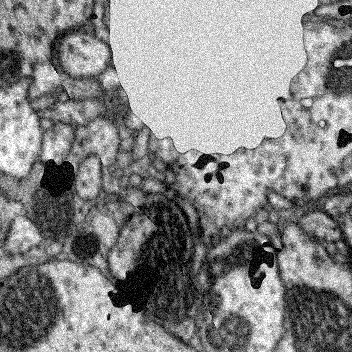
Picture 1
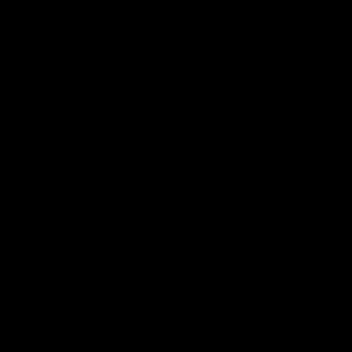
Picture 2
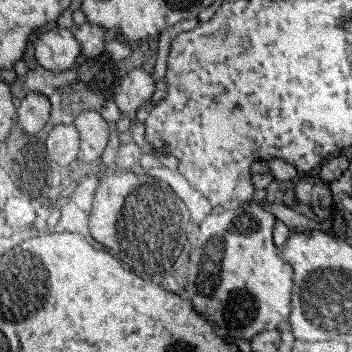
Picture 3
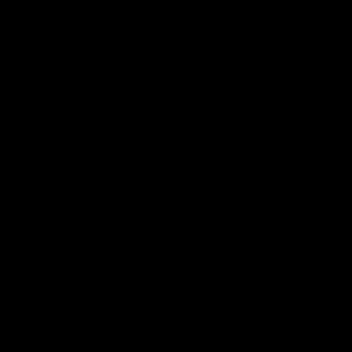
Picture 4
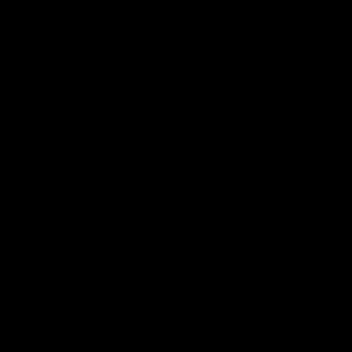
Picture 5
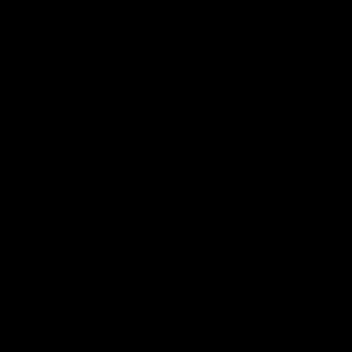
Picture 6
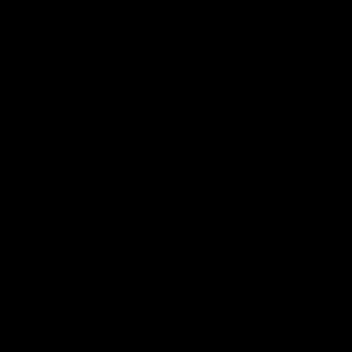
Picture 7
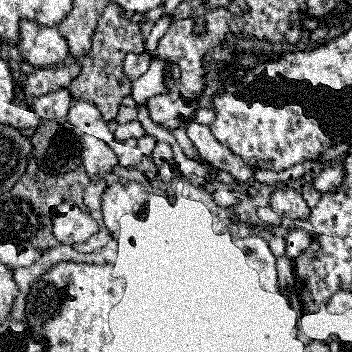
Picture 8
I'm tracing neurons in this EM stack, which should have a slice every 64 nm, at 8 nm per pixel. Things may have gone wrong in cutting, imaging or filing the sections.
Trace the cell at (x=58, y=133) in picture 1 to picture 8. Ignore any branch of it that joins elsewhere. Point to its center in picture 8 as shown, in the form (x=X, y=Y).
(x=52, y=106)

